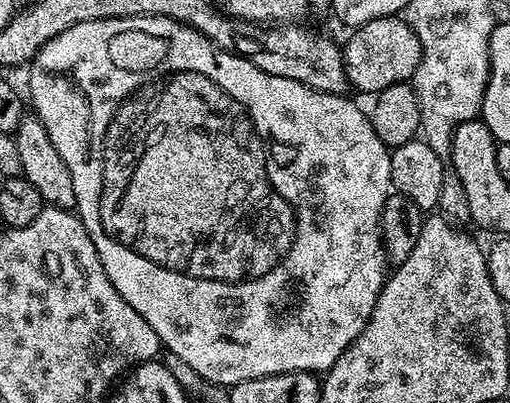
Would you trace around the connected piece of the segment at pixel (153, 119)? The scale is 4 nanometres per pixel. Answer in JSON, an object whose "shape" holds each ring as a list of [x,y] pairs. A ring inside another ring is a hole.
{"shape":[[[108,17],[75,23],[75,27],[67,27],[67,31],[55,35],[55,39],[48,41],[35,54],[27,72],[29,72],[29,97],[33,100],[32,112],[41,120],[43,127],[47,127],[47,135],[51,135],[51,143],[55,151],[59,151],[63,163],[67,163],[67,171],[71,171],[71,183],[75,187],[77,200],[75,212],[81,218],[87,235],[91,235],[91,243],[95,243],[95,251],[99,251],[99,259],[103,262],[103,271],[107,271],[107,279],[111,279],[111,283],[115,283],[115,291],[119,291],[119,295],[123,295],[123,299],[127,299],[127,303],[131,303],[131,307],[135,307],[135,311],[139,311],[139,315],[147,319],[151,331],[159,335],[162,346],[183,359],[183,362],[201,377],[202,382],[210,381],[209,385],[213,387],[232,387],[235,383],[243,383],[247,379],[259,379],[267,375],[284,373],[321,375],[333,366],[335,359],[339,359],[343,351],[347,351],[349,344],[361,334],[363,327],[369,322],[371,311],[387,280],[387,262],[381,243],[380,224],[381,212],[391,192],[389,158],[391,150],[382,143],[379,135],[375,135],[369,114],[364,108],[361,110],[355,102],[348,101],[348,96],[339,93],[320,93],[303,83],[295,83],[295,79],[279,79],[279,75],[267,75],[267,71],[259,71],[255,63],[236,57],[234,53],[224,53],[202,33],[170,17]]]}

